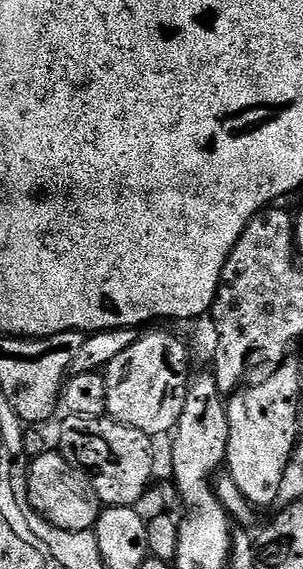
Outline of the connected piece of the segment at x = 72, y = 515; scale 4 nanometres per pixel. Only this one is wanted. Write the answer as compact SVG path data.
M48 451L34 458L27 469L27 501L31 504L31 513L48 521L61 531L94 530L101 512L101 502L93 483L89 483L80 469L73 467L58 451Z

